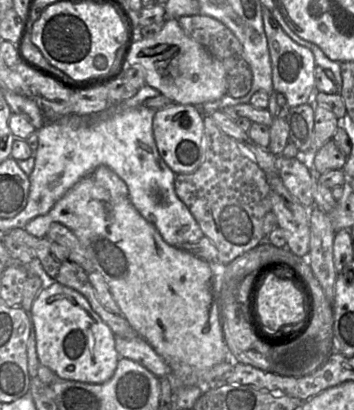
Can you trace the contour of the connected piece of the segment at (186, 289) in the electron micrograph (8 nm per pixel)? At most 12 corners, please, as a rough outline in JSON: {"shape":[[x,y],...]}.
{"shape":[[92,176],[24,230],[78,238],[173,393],[229,358],[220,270]]}

